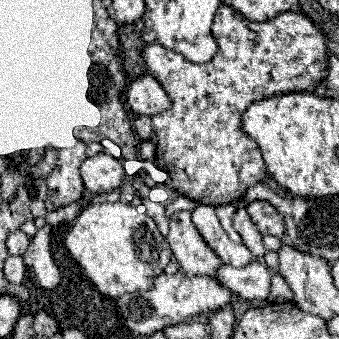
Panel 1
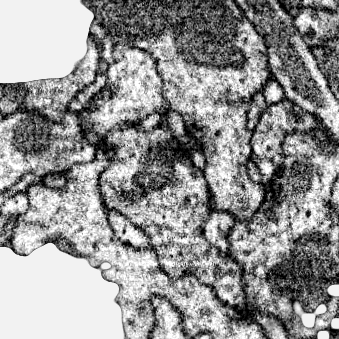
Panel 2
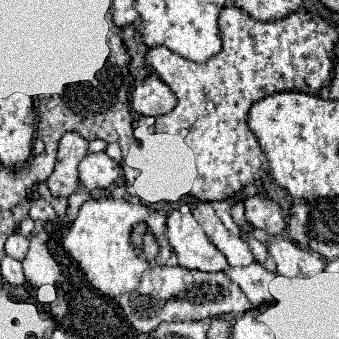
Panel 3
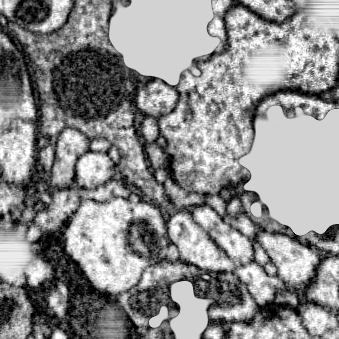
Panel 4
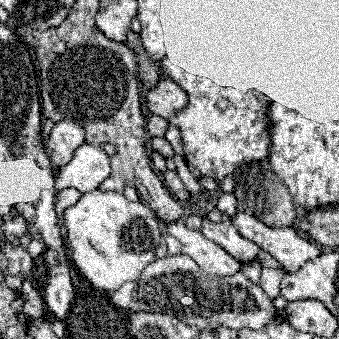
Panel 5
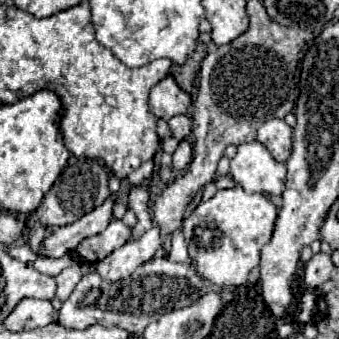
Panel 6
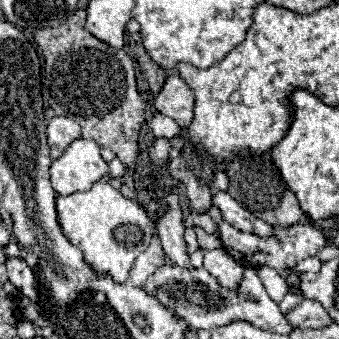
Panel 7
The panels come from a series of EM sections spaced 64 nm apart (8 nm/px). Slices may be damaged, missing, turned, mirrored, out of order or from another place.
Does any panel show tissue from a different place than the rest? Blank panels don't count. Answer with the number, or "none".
2

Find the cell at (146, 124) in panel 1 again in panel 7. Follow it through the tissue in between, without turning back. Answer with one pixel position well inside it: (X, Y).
(163, 127)

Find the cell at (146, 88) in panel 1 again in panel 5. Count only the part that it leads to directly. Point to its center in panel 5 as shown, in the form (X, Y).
(166, 99)

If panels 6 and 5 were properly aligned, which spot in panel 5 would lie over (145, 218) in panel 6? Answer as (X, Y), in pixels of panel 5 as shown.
(193, 218)

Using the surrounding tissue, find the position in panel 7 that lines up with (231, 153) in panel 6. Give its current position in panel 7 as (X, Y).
(107, 153)

